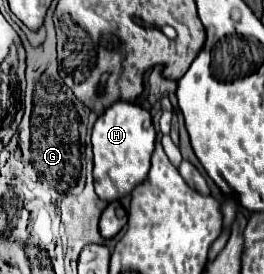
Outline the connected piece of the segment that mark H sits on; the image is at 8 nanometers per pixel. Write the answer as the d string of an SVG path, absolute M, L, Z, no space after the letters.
M113 103L93 125L93 177L95 177L95 193L99 199L111 203L117 201L133 191L147 173L149 173L149 159L153 153L155 143L155 129L151 123L149 111L133 103Z

